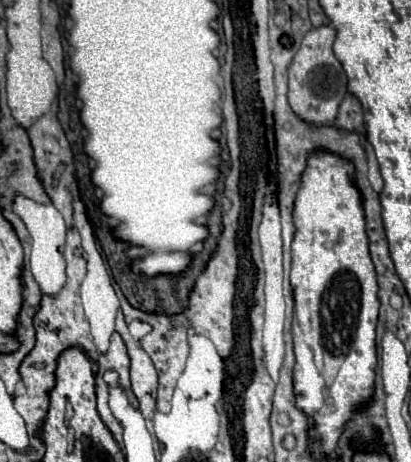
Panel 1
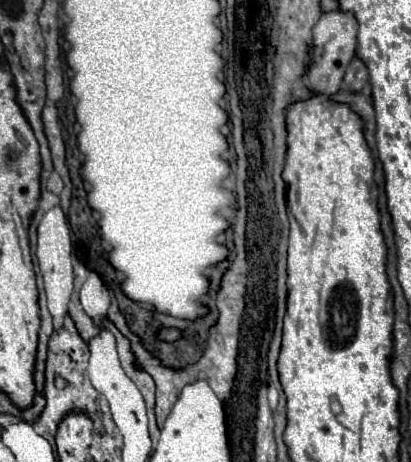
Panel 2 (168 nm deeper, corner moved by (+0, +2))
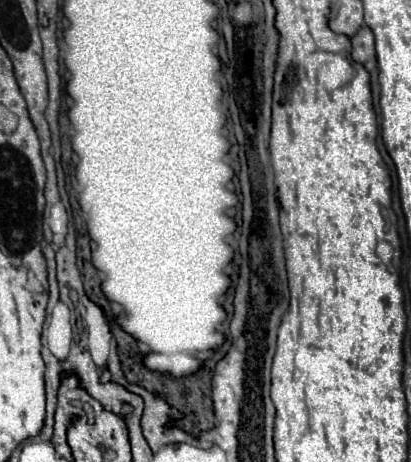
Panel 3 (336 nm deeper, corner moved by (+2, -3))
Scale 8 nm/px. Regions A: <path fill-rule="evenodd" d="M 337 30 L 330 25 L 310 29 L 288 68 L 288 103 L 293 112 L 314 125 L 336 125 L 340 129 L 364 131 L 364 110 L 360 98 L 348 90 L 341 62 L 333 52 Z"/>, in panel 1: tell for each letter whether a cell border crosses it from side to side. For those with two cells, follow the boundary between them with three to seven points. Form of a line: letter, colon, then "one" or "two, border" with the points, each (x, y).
A: two, border (348, 90), (338, 106), (334, 123)

